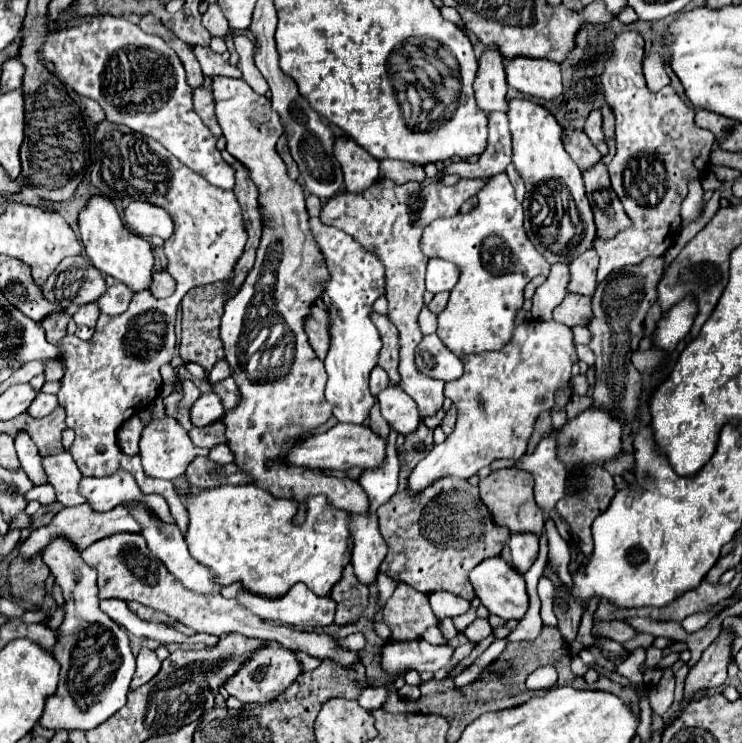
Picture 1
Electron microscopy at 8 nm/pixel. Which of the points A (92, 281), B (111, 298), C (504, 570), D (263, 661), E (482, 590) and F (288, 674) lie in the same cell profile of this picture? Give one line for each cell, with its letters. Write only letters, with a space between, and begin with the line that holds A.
A
B
C E
D F

